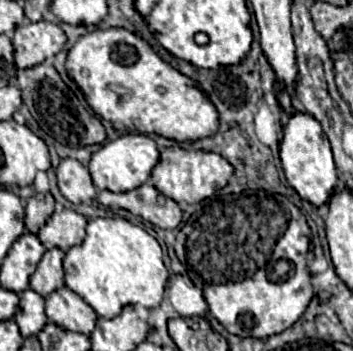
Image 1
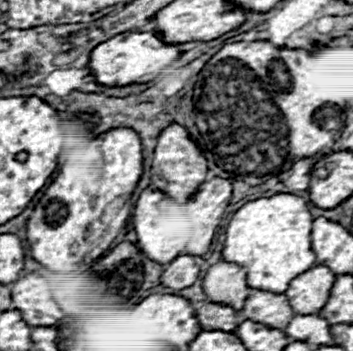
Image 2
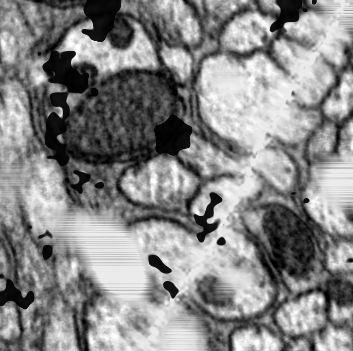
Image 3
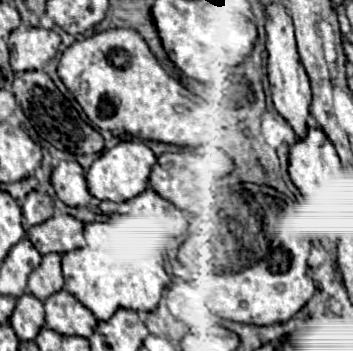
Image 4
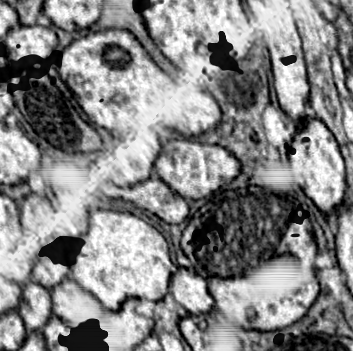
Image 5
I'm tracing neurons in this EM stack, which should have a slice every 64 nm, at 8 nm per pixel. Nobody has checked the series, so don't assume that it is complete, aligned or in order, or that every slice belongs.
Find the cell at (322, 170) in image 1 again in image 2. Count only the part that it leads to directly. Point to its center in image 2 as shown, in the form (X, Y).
(130, 56)

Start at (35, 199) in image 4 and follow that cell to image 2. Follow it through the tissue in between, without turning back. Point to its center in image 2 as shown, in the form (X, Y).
(212, 316)

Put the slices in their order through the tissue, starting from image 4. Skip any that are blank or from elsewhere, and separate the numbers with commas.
4, 5, 1, 3, 2

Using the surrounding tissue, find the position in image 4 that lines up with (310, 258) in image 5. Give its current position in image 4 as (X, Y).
(305, 255)

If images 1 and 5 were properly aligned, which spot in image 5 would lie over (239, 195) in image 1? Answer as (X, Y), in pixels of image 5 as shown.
(245, 190)

